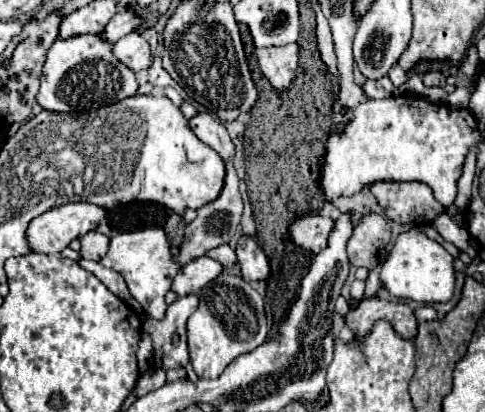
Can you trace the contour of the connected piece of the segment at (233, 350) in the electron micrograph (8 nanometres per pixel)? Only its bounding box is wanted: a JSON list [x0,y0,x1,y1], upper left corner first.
[188,273,268,379]

